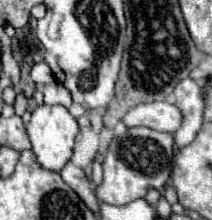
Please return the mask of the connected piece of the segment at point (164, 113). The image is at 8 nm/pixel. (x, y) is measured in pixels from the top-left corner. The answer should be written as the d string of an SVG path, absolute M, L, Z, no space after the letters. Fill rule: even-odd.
M148 102L148 104L138 104L126 112L122 122L128 128L134 126L146 126L152 130L160 132L176 132L182 122L180 110L172 102Z

